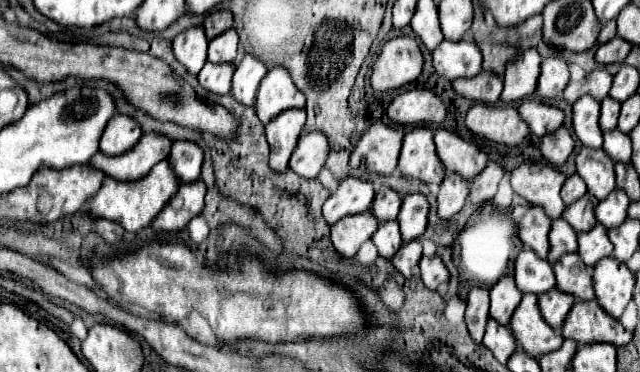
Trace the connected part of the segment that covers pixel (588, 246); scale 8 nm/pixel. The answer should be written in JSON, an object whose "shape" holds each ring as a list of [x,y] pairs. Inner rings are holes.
{"shape":[[[597,224],[591,230],[581,232],[579,234],[579,250],[577,252],[581,252],[581,258],[583,258],[583,262],[587,266],[595,266],[601,258],[609,256],[613,252],[613,244],[609,242],[605,226]]]}

